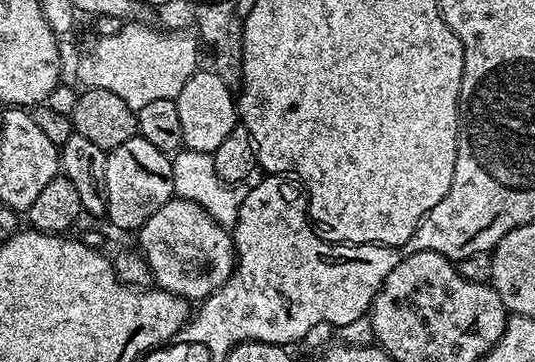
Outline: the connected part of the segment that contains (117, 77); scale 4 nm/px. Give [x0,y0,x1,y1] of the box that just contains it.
[79,20,199,112]

